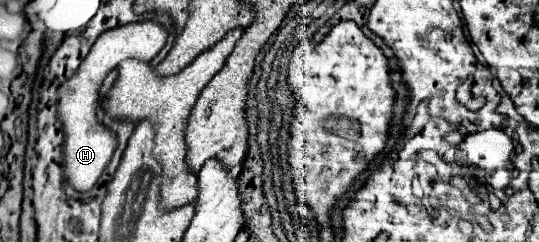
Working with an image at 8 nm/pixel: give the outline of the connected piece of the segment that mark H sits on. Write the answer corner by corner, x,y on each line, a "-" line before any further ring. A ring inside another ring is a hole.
142,20
142,22
130,22
112,30
106,30
100,34
100,38
94,42
92,50
84,58
84,62
78,68
78,74
74,74
68,82
60,86
60,102
58,102
58,118
64,124
64,170
68,182
80,190
90,190
100,174
104,172
108,160
112,158
118,138
116,134
104,126
96,118
96,110
100,106
100,86
104,78
126,58
154,58
166,44
168,30
158,24
156,20

